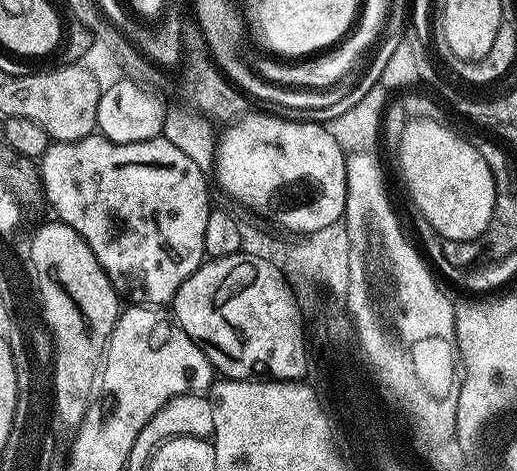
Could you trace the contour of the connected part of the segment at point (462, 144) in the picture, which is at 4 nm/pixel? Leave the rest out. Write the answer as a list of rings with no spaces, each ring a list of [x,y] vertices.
[[[413,117],[401,132],[398,145],[400,151],[400,174],[408,185],[408,194],[417,206],[419,217],[427,220],[437,234],[449,242],[457,244],[472,244],[487,232],[488,226],[493,225],[496,213],[496,181],[486,164],[482,160],[479,149],[468,143],[467,137],[447,130],[444,122],[432,119]]]

